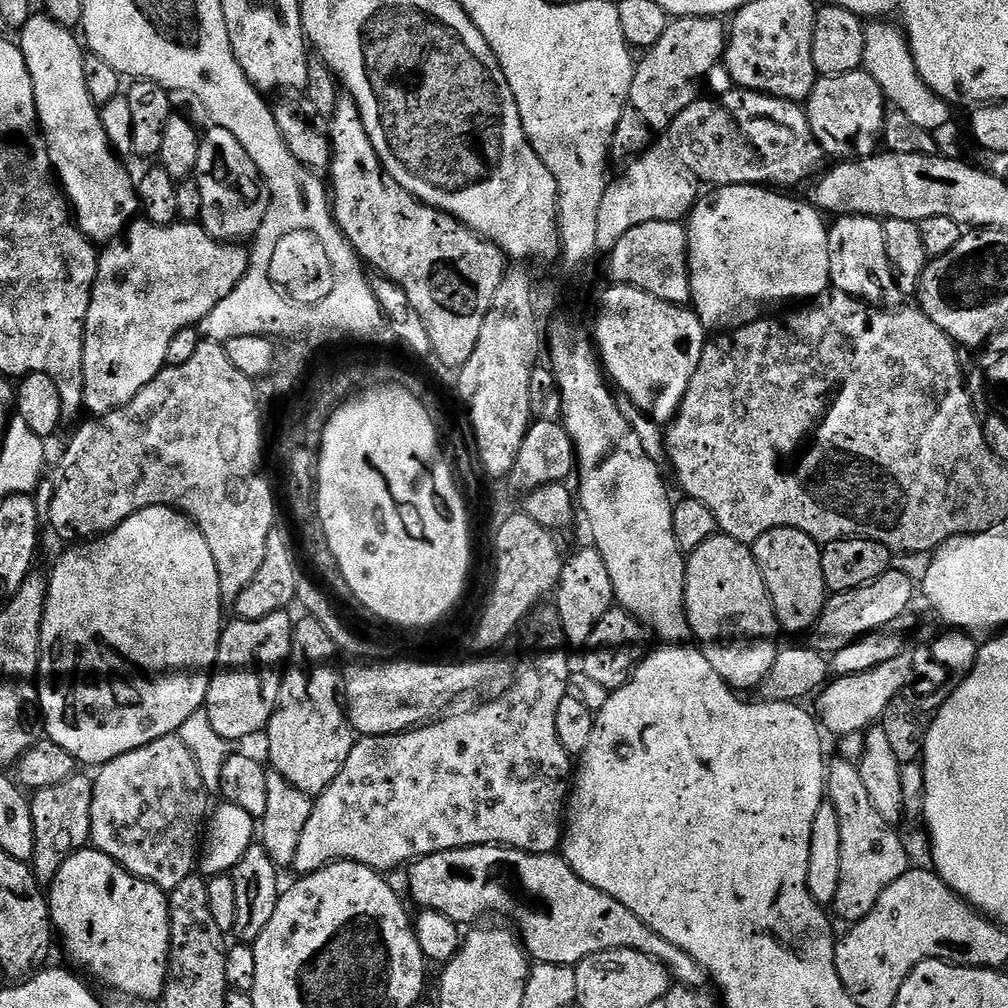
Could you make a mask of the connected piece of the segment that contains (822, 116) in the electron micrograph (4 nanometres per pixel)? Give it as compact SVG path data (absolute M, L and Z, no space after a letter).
M863 70L820 76L806 101L808 125L814 138L829 157L840 156L836 158L844 162L871 156L881 147L885 107L886 101L878 82Z

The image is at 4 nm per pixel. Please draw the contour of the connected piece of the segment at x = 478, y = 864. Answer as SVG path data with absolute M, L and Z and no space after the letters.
M483 844L473 848L455 848L424 856L420 860L412 861L407 872L408 888L412 891L413 898L420 903L419 907L434 910L450 918L455 924L475 925L479 921L476 919L486 915L487 912L501 912L502 915L509 916L516 923L515 931L524 946L525 953L537 964L575 966L590 954L608 952L612 948L625 948L638 950L662 962L677 985L703 989L709 983L708 973L700 963L690 958L690 954L666 942L662 934L658 934L653 928L648 928L634 913L626 910L622 902L590 886L590 882L582 882L582 878L574 874L574 870L566 863L563 855L543 856L533 852L523 852L517 848L501 848L499 844Z

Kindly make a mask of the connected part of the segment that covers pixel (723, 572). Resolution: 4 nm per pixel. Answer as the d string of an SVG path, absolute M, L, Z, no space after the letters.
M723 534L711 536L698 550L690 553L684 569L684 615L688 617L691 635L700 653L718 670L718 674L733 689L759 689L761 682L770 674L778 653L776 646L776 611L768 597L762 570L756 561L755 551L749 545Z

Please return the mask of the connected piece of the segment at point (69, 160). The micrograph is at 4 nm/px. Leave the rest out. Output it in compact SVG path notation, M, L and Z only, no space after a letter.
M33 14L18 36L34 86L36 119L39 131L44 131L42 144L48 149L52 170L80 233L97 245L107 245L123 236L124 229L137 219L140 198L137 181L134 176L132 180L120 161L123 159L110 146L106 130L102 130L99 107L86 90L86 73L82 70L85 49L73 29L58 26L43 14Z

